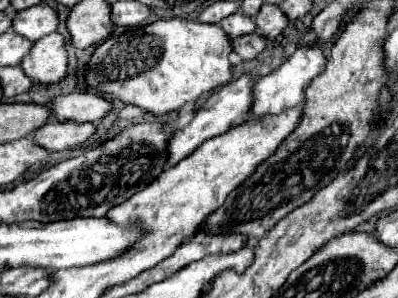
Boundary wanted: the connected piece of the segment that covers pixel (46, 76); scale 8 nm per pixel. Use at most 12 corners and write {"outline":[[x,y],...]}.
{"outline":[[66,41],[34,43],[22,69],[36,83],[58,83],[68,69]]}

